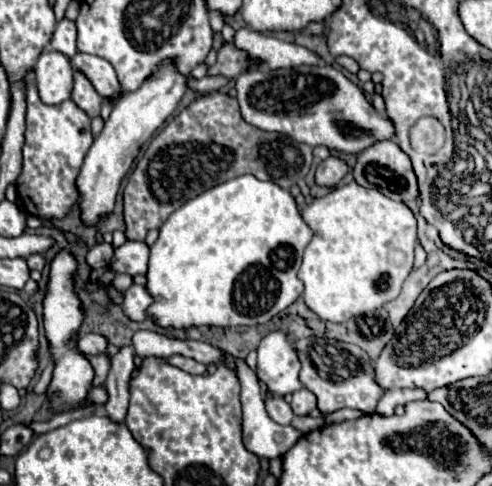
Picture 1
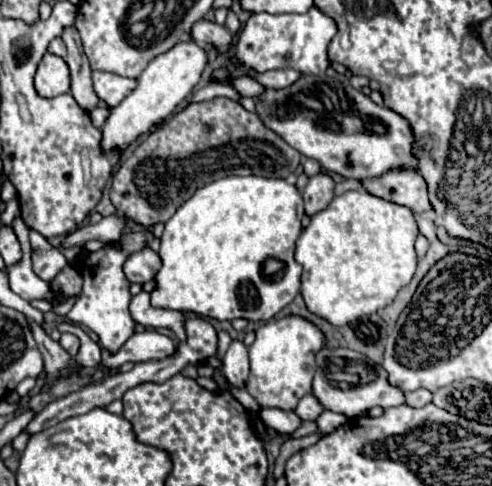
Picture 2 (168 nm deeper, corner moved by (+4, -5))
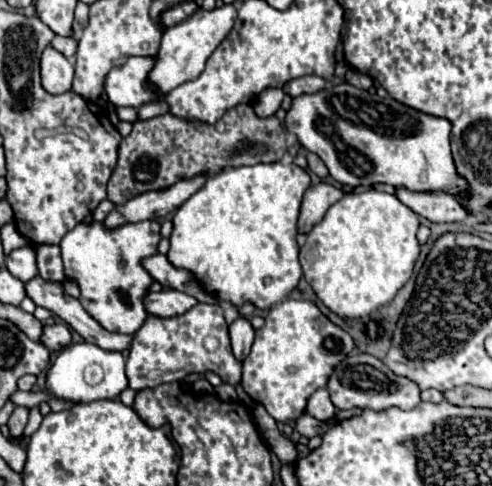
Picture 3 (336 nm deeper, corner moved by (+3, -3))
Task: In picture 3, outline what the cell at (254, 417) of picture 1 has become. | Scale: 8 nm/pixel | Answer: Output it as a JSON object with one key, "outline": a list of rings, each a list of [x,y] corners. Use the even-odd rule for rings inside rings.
{"outline":[[[238,317],[230,325],[230,341],[232,341],[232,351],[238,361],[244,361],[248,357],[252,341],[254,341],[254,327],[246,317]]]}

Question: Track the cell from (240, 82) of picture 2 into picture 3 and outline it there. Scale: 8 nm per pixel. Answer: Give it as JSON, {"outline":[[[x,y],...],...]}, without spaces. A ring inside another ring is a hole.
{"outline":[[[266,89],[256,101],[254,101],[254,111],[258,113],[258,117],[272,117],[278,109],[280,103],[284,99],[284,91],[282,89]]]}

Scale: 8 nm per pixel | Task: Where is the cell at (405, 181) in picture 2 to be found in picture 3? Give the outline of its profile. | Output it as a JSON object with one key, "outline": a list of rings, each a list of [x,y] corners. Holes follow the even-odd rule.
{"outline":[[[398,189],[398,199],[428,221],[452,223],[470,217],[468,209],[456,197],[446,193],[412,193],[408,189]]]}

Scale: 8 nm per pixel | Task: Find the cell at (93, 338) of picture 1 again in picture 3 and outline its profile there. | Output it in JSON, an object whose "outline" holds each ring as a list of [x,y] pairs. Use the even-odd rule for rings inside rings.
{"outline":[[[44,323],[40,343],[46,345],[50,351],[58,353],[58,351],[62,351],[66,345],[70,345],[70,341],[72,341],[72,335],[70,335],[70,329],[68,329],[66,325],[60,325],[60,323],[46,325],[46,323]]]}

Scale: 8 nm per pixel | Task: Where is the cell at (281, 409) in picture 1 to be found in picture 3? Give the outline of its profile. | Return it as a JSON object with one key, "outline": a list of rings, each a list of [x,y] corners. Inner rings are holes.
{"outline":[[[304,413],[304,415],[296,421],[296,431],[298,431],[300,435],[308,437],[308,439],[310,439],[310,437],[316,437],[316,435],[324,435],[328,427],[330,427],[330,425],[328,425],[326,421],[318,421],[318,419],[310,417],[308,413]]]}

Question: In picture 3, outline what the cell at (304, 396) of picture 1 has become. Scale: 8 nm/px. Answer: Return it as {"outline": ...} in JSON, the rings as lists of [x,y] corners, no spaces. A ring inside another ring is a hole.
{"outline":[[[318,389],[310,399],[308,399],[308,407],[306,407],[306,413],[320,419],[320,421],[326,421],[326,419],[332,419],[336,415],[336,409],[332,411],[332,401],[330,401],[330,395],[328,395],[328,389]]]}

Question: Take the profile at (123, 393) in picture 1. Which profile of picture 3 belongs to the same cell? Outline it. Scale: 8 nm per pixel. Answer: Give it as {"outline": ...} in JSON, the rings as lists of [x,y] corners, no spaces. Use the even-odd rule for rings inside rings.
{"outline":[[[154,219],[126,223],[116,229],[108,229],[104,221],[90,221],[76,225],[62,237],[60,253],[64,273],[78,283],[78,301],[104,329],[134,335],[146,321],[144,297],[154,279],[142,267],[142,259],[158,253],[160,239],[160,223]]]}

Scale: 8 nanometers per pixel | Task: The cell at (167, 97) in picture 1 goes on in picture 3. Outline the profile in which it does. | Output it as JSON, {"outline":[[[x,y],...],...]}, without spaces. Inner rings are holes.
{"outline":[[[224,3],[222,7],[214,7],[212,11],[198,7],[182,23],[166,27],[162,33],[160,51],[156,55],[158,61],[156,61],[154,69],[150,71],[150,81],[156,85],[156,89],[160,93],[168,93],[170,89],[182,85],[184,81],[196,79],[204,71],[208,57],[222,43],[222,39],[230,33],[234,21],[236,21],[236,3],[230,3],[230,5]]]}

